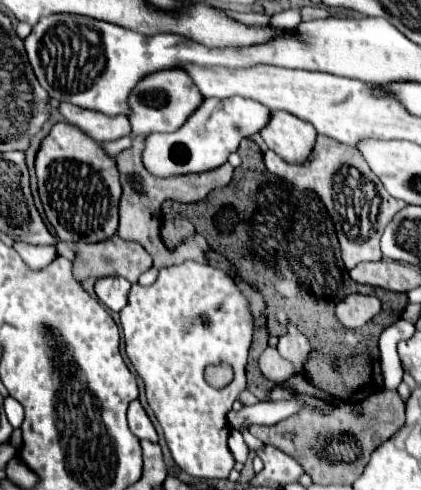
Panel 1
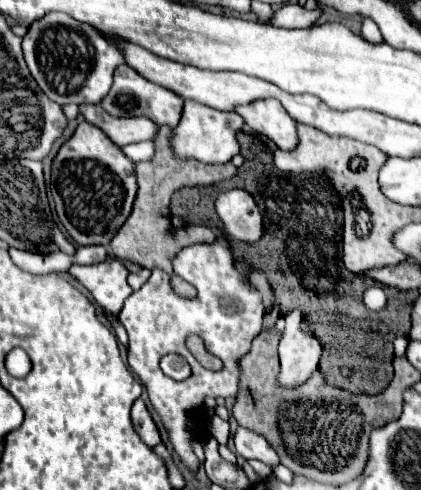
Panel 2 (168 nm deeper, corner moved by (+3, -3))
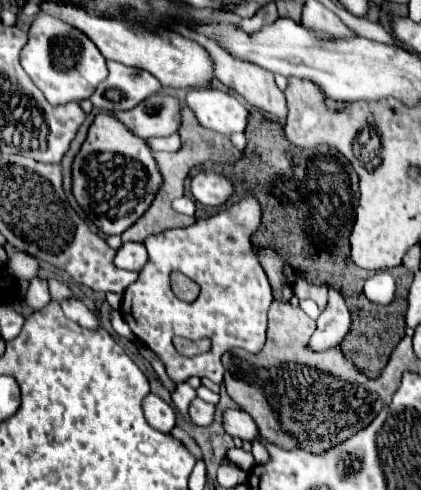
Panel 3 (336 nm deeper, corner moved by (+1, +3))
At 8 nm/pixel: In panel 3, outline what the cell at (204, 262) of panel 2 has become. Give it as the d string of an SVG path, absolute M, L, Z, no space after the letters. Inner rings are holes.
M246 194L228 210L204 220L198 218L186 228L170 228L144 240L150 260L138 274L138 280L126 288L120 312L136 338L162 358L166 374L174 382L186 382L190 376L206 376L220 384L224 374L220 358L224 352L232 348L260 352L264 348L268 324L266 314L272 302L272 290L250 242L250 236L258 230L258 226L260 204L252 194ZM172 270L180 270L200 284L200 296L194 302L182 302L172 294ZM174 336L184 336L188 340L208 338L212 346L206 354L184 358L174 350Z

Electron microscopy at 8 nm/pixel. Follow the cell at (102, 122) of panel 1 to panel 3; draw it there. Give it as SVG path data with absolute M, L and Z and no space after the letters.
M152 94L146 102L140 102L134 110L120 112L118 118L142 138L170 136L180 128L182 102L168 94Z

